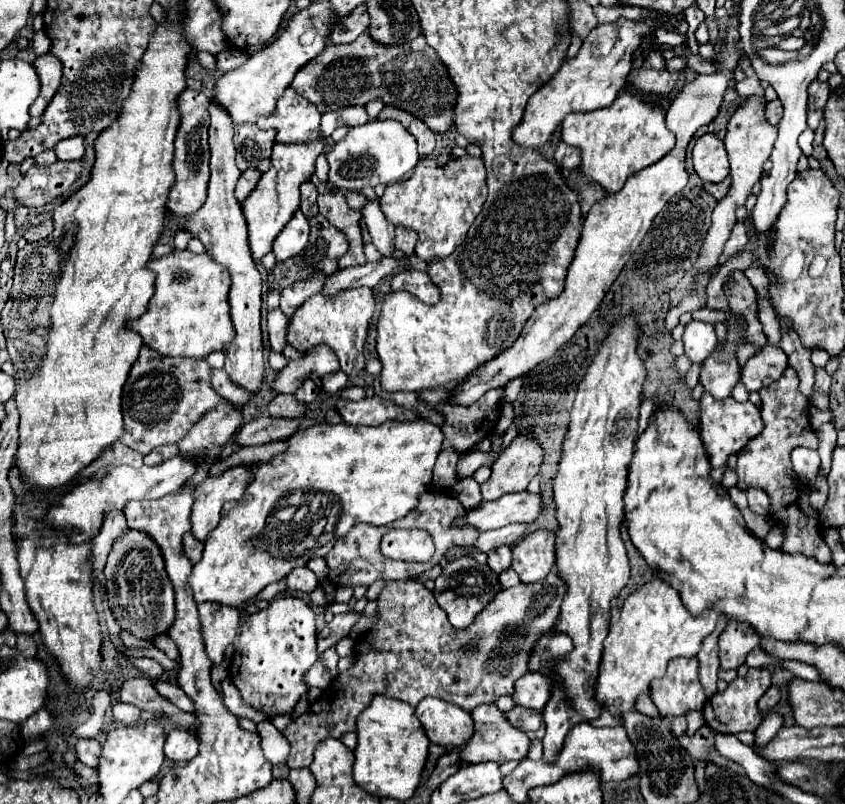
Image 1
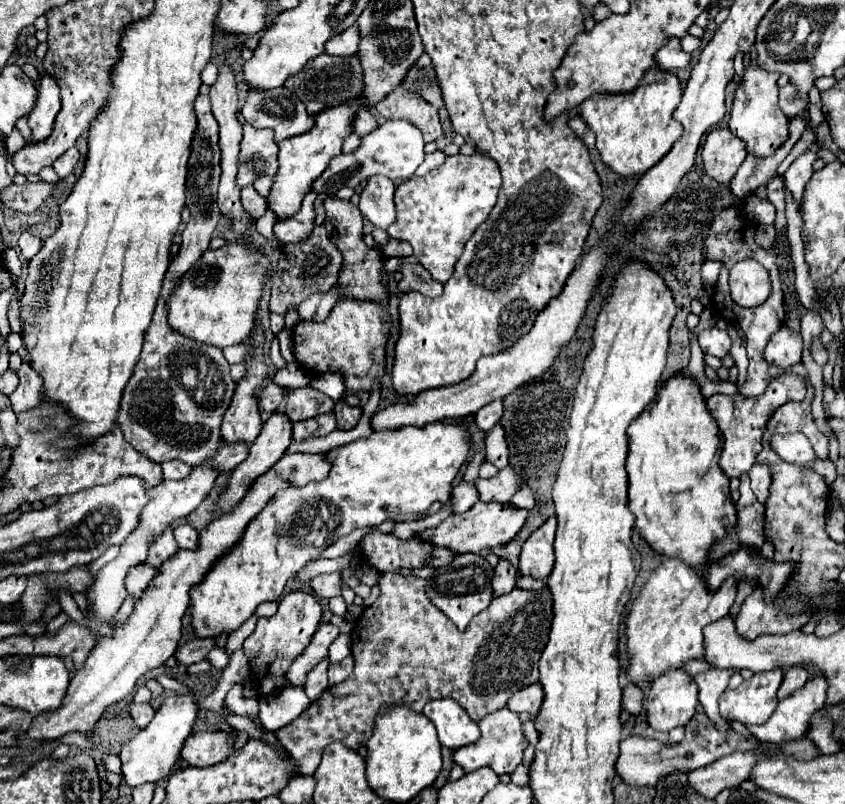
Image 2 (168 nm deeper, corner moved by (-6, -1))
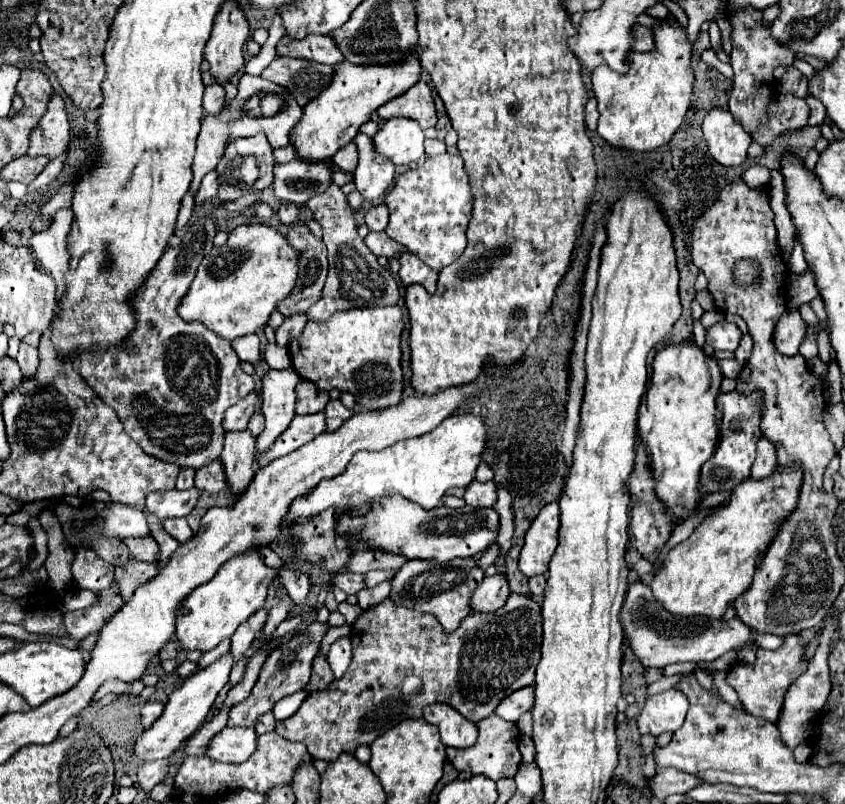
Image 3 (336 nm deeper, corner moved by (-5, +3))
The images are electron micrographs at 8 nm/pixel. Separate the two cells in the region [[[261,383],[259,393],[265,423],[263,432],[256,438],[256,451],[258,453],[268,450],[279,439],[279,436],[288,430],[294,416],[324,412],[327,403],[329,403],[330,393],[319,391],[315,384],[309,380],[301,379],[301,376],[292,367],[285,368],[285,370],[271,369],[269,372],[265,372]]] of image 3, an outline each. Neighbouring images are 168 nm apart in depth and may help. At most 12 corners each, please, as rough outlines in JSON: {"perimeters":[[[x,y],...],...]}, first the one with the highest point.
{"perimeters":[[[292,367],[265,372],[259,390],[265,423],[256,438],[268,450],[296,416]],[[302,379],[296,387],[296,415],[324,412],[330,393]]]}

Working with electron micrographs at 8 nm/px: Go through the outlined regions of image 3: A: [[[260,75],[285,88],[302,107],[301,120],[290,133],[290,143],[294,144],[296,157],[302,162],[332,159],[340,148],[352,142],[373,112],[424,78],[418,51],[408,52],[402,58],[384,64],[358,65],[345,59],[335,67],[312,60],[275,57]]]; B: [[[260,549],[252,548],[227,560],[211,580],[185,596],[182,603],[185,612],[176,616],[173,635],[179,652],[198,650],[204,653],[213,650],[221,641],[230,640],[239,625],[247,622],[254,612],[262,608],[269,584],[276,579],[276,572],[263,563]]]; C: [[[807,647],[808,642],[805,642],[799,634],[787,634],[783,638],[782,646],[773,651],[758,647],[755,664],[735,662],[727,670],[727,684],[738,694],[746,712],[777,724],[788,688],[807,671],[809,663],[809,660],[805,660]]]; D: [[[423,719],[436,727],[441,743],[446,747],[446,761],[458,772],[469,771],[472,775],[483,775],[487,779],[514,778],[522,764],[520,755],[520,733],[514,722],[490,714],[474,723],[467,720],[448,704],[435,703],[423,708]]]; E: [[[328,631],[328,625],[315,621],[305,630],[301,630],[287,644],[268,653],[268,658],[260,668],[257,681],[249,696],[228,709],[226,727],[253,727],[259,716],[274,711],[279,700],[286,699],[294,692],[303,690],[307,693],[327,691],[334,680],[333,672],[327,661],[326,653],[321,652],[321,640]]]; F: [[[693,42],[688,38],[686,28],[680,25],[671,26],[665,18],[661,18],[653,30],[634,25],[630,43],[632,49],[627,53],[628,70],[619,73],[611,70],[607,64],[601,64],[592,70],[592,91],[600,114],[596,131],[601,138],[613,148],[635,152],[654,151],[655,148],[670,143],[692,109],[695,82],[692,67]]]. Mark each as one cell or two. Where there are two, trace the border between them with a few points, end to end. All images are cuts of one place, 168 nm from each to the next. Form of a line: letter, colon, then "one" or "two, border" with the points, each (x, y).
A: two, border (334, 67), (330, 82), (302, 107)
B: one
C: one
D: two, border (476, 723), (477, 737), (469, 747), (446, 747)
E: two, border (319, 648), (311, 661), (311, 671), (304, 689)
F: two, border (652, 30), (653, 46), (650, 49), (646, 51), (631, 49)

